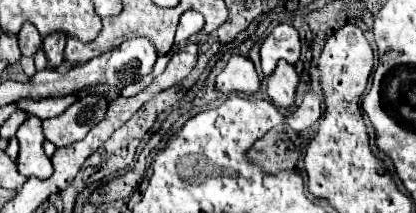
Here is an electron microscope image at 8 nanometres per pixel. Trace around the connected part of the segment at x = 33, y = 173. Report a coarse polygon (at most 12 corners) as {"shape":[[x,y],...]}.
{"shape":[[28,115],[17,131],[19,173],[47,179],[42,120]]}

